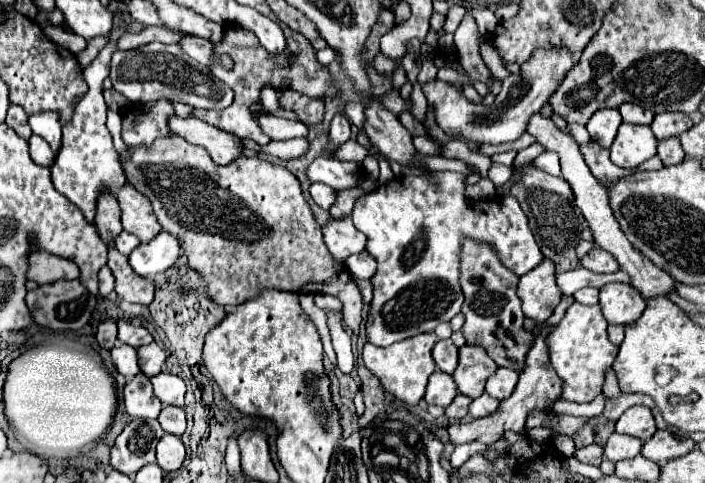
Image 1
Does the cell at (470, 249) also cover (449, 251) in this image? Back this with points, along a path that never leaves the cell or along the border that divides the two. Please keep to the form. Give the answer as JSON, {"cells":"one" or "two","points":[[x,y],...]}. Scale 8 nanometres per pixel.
{"cells":"two","points":[[460,278],[460,248],[462,238],[473,238],[478,239],[478,242],[490,243],[490,246],[492,246],[494,250],[497,250],[498,254]]}

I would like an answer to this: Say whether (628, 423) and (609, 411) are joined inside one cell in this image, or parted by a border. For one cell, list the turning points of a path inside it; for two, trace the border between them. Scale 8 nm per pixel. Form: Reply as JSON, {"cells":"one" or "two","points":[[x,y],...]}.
{"cells":"two","points":[[616,422],[627,409],[637,405],[644,405],[651,408],[658,430]]}

